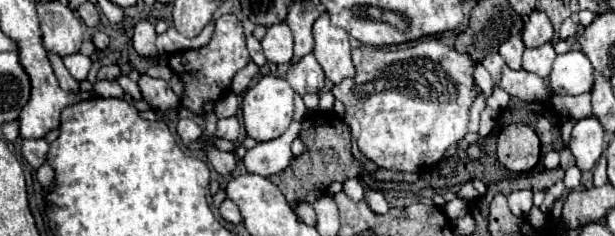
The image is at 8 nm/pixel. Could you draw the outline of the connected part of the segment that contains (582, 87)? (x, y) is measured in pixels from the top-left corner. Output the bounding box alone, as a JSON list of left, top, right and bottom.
[550,51,592,95]

